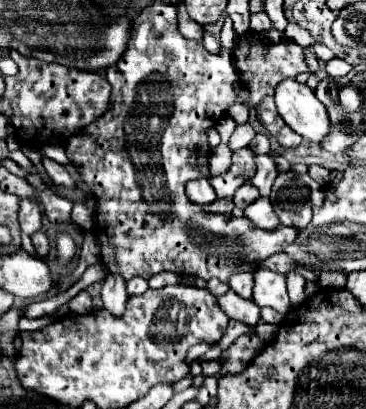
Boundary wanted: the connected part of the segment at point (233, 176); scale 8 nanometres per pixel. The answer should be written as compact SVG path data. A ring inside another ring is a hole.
M245 147L245 149L239 149L233 153L233 163L225 173L211 177L209 181L211 181L217 197L233 197L235 191L245 181L249 181L253 175L255 175L255 157L253 157L253 151Z

